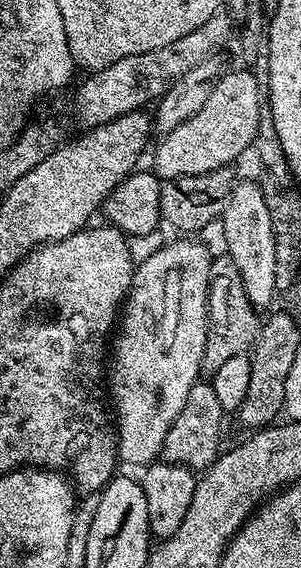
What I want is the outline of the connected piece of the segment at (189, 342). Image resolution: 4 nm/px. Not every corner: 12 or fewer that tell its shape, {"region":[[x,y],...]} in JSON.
{"region":[[212,259],[138,261],[107,384],[123,462],[162,453],[200,379]]}

